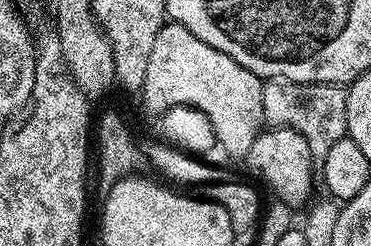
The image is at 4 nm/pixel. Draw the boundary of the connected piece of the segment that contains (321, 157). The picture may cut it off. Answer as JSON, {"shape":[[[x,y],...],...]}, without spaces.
{"shape":[[[263,80],[263,123],[267,128],[297,130],[309,142],[312,173],[322,173],[325,157],[338,140],[347,136],[347,88],[342,84],[298,84],[292,80]]]}

